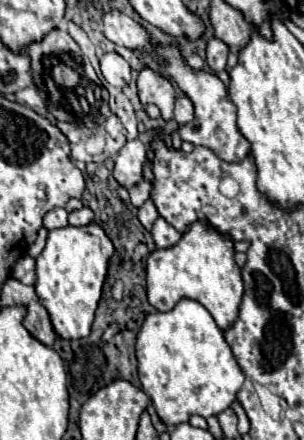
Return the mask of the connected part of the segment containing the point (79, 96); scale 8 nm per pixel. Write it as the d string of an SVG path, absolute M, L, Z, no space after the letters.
M55 28L43 40L31 42L27 46L27 54L31 58L35 88L45 96L49 112L57 120L75 122L93 132L99 130L109 112L109 108L107 108L109 94L101 86L99 76L93 72L91 62L85 56L81 56L77 42L67 34L67 30Z

